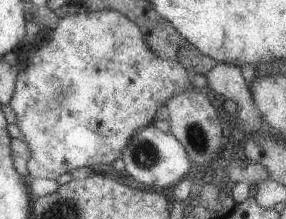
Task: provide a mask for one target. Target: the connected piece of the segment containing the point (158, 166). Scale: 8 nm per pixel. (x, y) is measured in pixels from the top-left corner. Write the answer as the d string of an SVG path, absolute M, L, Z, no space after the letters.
M153 124L144 126L132 134L123 147L120 159L124 164L124 174L131 176L143 186L149 186L151 190L164 193L176 182L187 178L189 168L191 168L190 158L183 145L171 133L164 133Z

